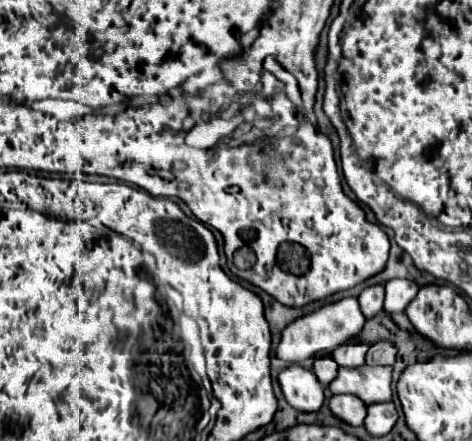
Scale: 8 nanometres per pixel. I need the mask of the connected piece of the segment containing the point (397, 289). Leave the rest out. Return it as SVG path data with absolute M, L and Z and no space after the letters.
M390 280L384 286L386 298L384 298L384 312L394 314L394 312L404 312L406 306L414 300L418 292L418 284L412 280Z

